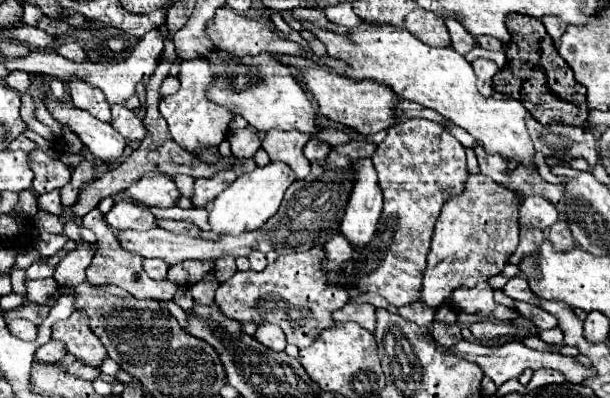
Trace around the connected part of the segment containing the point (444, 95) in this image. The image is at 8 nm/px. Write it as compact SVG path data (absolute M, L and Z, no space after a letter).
M363 22L359 28L353 28L349 38L317 28L313 24L305 24L305 28L327 46L329 56L341 58L349 64L351 78L377 80L387 84L399 98L417 102L423 108L431 108L467 130L485 148L487 154L501 154L503 158L515 160L529 170L535 168L533 144L525 126L525 116L529 110L525 110L525 106L521 106L521 102L515 98L497 100L493 96L487 98L479 94L477 76L471 64L451 46L431 48L403 28L379 28L367 22Z

